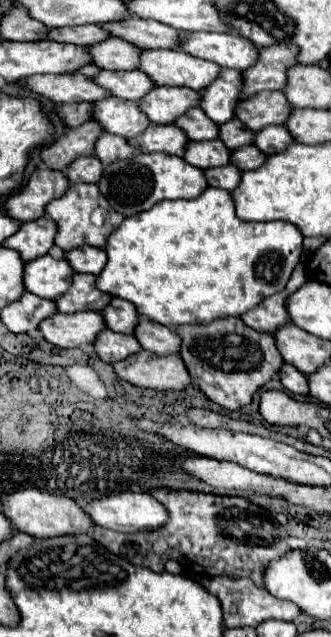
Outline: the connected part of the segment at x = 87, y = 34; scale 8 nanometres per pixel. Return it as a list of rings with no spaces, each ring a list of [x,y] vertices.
[[[97,24],[87,26],[69,26],[49,30],[47,40],[63,42],[63,44],[77,44],[77,46],[91,46],[97,42],[107,40],[107,32]]]

